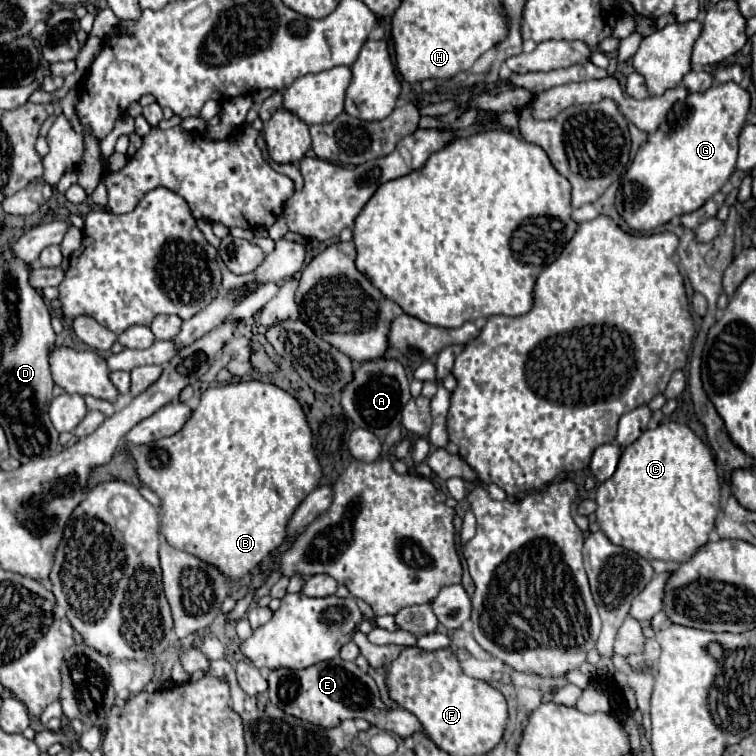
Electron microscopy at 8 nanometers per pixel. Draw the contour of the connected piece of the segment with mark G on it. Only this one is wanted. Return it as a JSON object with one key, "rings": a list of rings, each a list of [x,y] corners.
{"rings":[[[736,82],[712,86],[702,94],[688,94],[684,102],[680,102],[674,110],[670,110],[666,118],[668,130],[666,124],[662,124],[656,132],[648,134],[648,140],[636,152],[616,194],[616,208],[628,222],[628,226],[632,230],[650,232],[670,222],[674,216],[698,210],[712,194],[716,194],[728,182],[728,178],[736,168],[738,134],[746,124],[748,110],[750,110],[750,94]]]}

